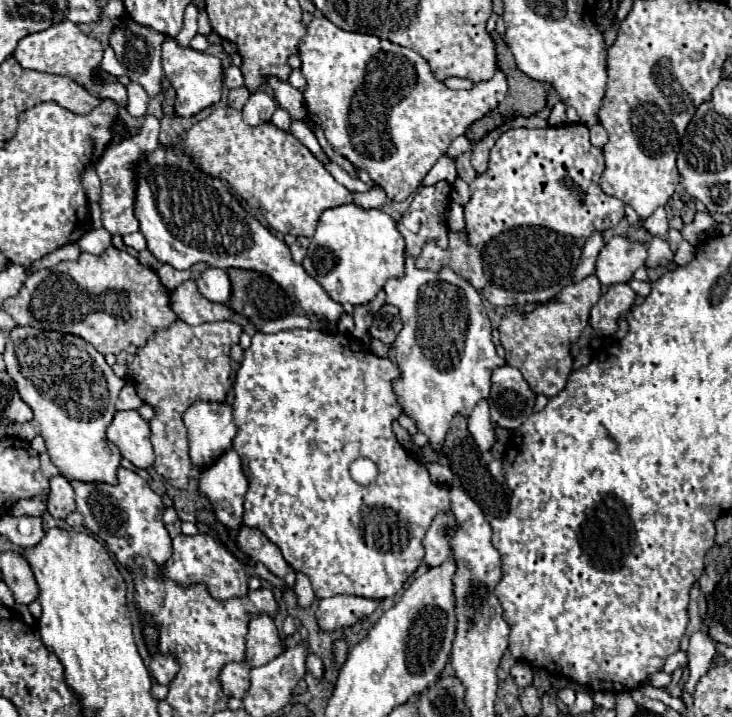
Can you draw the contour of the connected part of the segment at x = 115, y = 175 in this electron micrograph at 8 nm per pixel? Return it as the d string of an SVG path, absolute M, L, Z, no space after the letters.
M146 116L140 132L134 138L126 138L120 144L112 144L106 148L106 152L98 158L96 162L96 174L102 182L102 198L100 198L100 208L102 208L102 224L108 232L112 234L132 234L138 232L138 220L134 216L134 188L132 188L132 168L140 156L146 152L152 152L156 148L160 132L160 120L156 116Z

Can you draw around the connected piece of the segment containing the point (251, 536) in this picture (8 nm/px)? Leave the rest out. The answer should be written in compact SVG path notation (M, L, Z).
M242 528L242 532L238 534L238 544L252 560L262 562L272 574L282 578L292 588L294 570L288 566L288 562L284 560L282 552L276 548L276 544L272 544L262 532L258 532L254 528L248 528L248 530Z

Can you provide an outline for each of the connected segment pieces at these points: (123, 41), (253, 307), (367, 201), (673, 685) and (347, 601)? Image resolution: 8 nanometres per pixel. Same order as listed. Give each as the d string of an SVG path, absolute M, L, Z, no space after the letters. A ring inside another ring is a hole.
M124 16L124 28L114 28L110 32L110 46L116 52L118 62L126 68L126 74L130 76L132 82L138 82L148 96L156 96L160 92L160 82L162 82L162 64L160 64L160 54L162 54L162 42L166 40L164 34L158 34L154 28L148 28L144 24L138 24L134 20L130 20L128 16Z
M228 268L226 272L232 282L232 294L238 294L242 300L242 316L248 320L266 322L292 314L292 300L272 278L236 268Z
M378 184L370 186L368 192L364 192L364 194L354 192L354 198L356 198L356 204L360 204L366 210L368 208L380 208L380 206L384 206L391 201Z
M680 666L680 668L676 668L676 670L672 672L672 682L670 682L670 686L666 688L666 690L668 690L668 694L670 694L672 698L682 698L682 688L680 688L680 676L682 676L682 666Z
M332 596L320 600L318 624L322 630L336 630L356 624L358 620L370 616L380 606L380 600L362 596Z

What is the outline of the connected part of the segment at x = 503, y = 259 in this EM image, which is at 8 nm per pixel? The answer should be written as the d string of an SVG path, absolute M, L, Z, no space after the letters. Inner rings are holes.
M564 124L558 128L548 126L540 130L510 128L490 150L488 170L470 182L472 196L464 206L466 230L448 232L450 246L446 252L440 252L438 260L430 260L432 268L438 270L440 266L450 266L460 278L496 306L522 308L526 304L556 298L562 288L574 282L574 272L586 238L594 232L614 228L624 216L624 202L602 192L602 172L602 150L590 144L588 128L582 124Z

